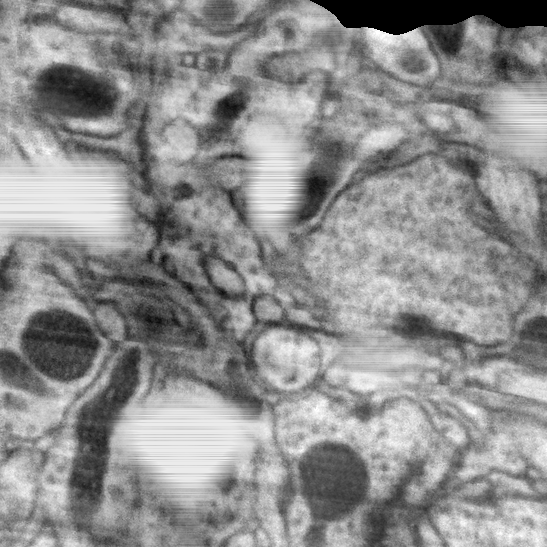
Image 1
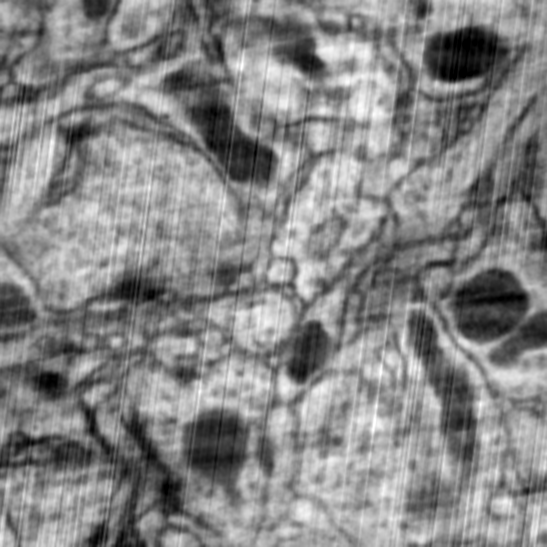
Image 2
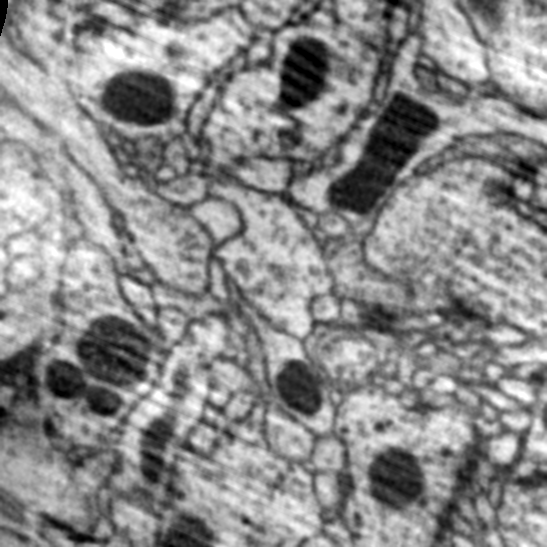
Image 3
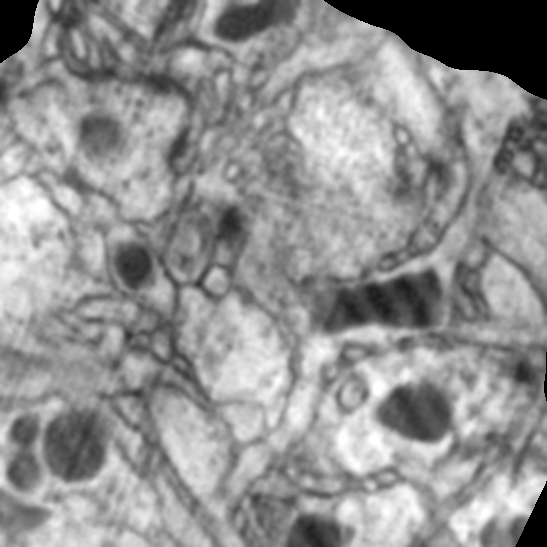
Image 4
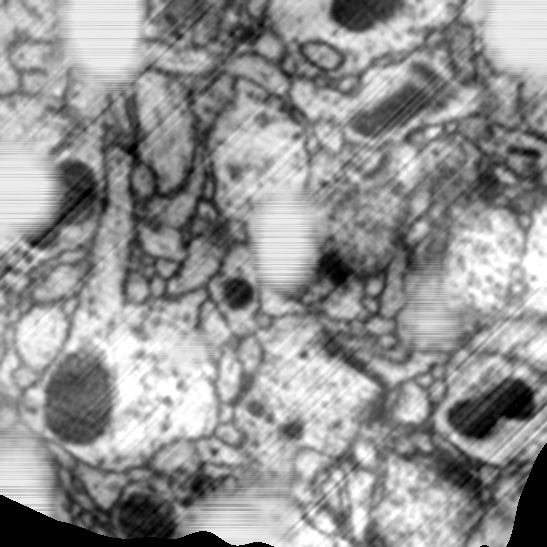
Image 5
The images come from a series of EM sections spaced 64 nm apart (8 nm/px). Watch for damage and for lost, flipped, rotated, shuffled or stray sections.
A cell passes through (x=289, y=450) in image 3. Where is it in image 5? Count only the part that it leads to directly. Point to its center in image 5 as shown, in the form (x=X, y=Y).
(x=214, y=327)

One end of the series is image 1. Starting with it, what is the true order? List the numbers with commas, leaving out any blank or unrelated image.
1, 2, 3, 4, 5

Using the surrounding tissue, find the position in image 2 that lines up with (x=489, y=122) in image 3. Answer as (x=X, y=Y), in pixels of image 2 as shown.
(x=108, y=93)

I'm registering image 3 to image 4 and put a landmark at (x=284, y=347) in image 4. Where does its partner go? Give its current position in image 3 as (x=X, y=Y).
(x=300, y=217)

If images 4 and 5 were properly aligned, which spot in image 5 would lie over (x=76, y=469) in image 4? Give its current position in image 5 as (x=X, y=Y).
(x=61, y=174)

